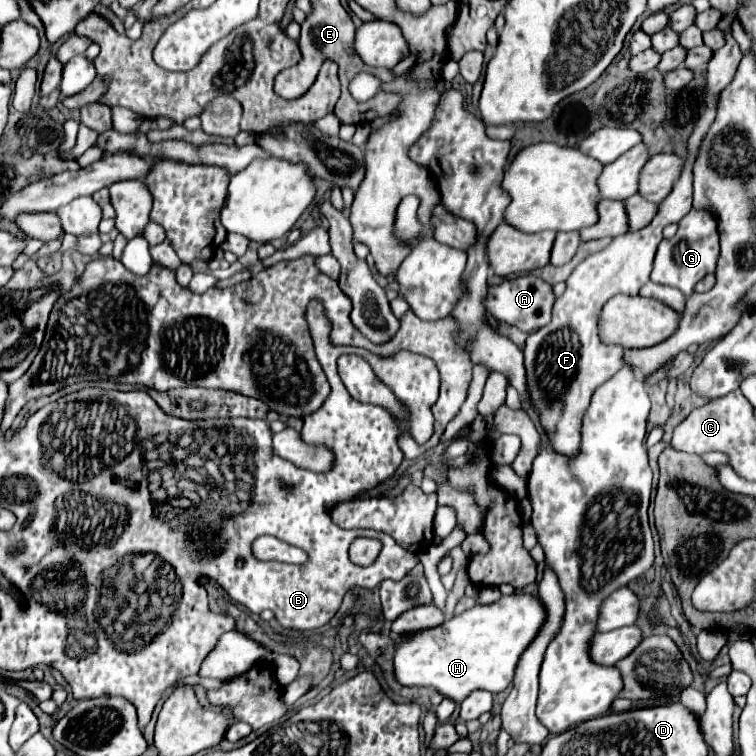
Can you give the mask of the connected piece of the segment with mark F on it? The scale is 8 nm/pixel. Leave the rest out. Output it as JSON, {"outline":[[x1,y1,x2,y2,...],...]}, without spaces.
{"outline":[[727,29,727,43,725,47,713,53,707,69,707,91,705,91,705,105,707,111,697,121,693,135,689,137,689,155,685,159,685,169,681,179,675,183,675,189,661,201,659,213,651,221,651,225,619,235,611,241,611,245,595,255,589,255,581,261,575,271,567,279,565,293,557,297,553,305,553,319,543,329,531,333,525,341,525,365,527,365,527,379,531,385,531,405,539,413,541,425,551,433,551,445,559,449,563,455,579,453,579,425,581,417,589,405,593,391,609,381,621,367,623,349,619,345,607,345,601,341,599,335,599,313,603,305,615,295,637,295,639,289,649,281,649,273,653,267,653,257,657,247,663,239,663,227,681,221,691,211,693,199,693,161,697,157,697,149,701,139,705,137,711,121,715,119,715,99,717,95,731,83,737,65,743,53,737,41,731,37,731,29]]}

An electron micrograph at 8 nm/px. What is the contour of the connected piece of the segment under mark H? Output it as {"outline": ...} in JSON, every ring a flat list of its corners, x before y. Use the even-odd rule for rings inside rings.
{"outline":[[531,593,503,595,497,603,475,605,473,609,445,619,443,625,415,633,399,643,395,653,395,677,405,687,433,687,441,695,461,703,471,691,505,691,515,677,517,663,535,641,547,621,547,609]]}

